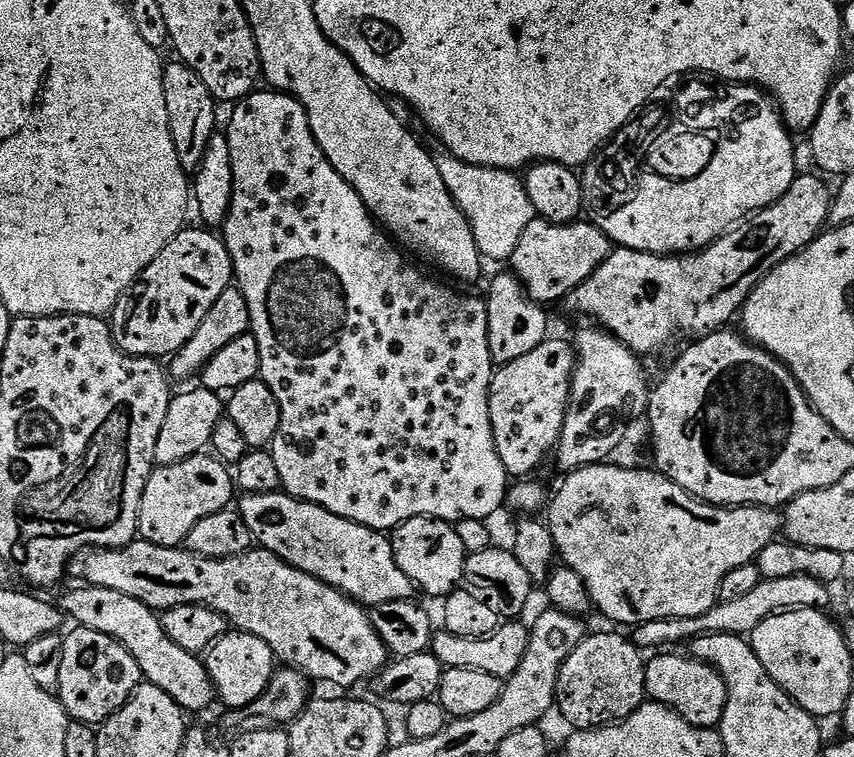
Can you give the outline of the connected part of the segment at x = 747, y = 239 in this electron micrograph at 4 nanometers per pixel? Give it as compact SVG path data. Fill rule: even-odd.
M816 174L797 175L790 190L786 190L778 202L752 213L723 236L719 236L710 247L695 254L659 256L617 247L608 255L606 262L602 262L602 266L590 274L590 278L582 282L582 286L578 286L566 297L566 305L570 311L577 312L580 316L589 316L592 319L589 321L595 322L640 358L647 358L651 352L662 351L676 331L684 336L692 336L688 338L699 338L721 331L725 326L731 325L728 323L735 316L737 319L748 295L771 268L777 268L786 258L800 252L825 231L834 192L819 178L821 179Z

